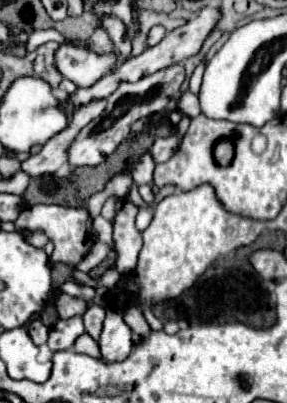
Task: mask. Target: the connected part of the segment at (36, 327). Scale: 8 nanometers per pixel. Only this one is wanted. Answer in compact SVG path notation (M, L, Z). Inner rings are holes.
M33 319L33 321L27 325L27 331L29 331L31 339L35 341L35 345L47 343L47 333L49 333L49 329L43 325L41 319Z

